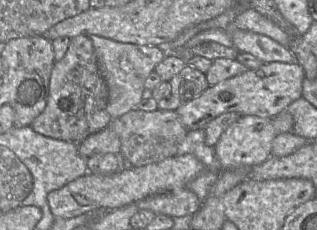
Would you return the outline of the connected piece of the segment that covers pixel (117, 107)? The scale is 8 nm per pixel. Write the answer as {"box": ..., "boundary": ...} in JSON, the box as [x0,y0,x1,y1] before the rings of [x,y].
{"box":[89,35,168,119],"boundary":[[[90,35],[89,38],[94,46],[100,74],[108,87],[107,111],[112,119],[117,119],[125,113],[137,109],[143,99],[145,80],[168,53],[164,47],[159,46],[122,43],[97,35]]]}

